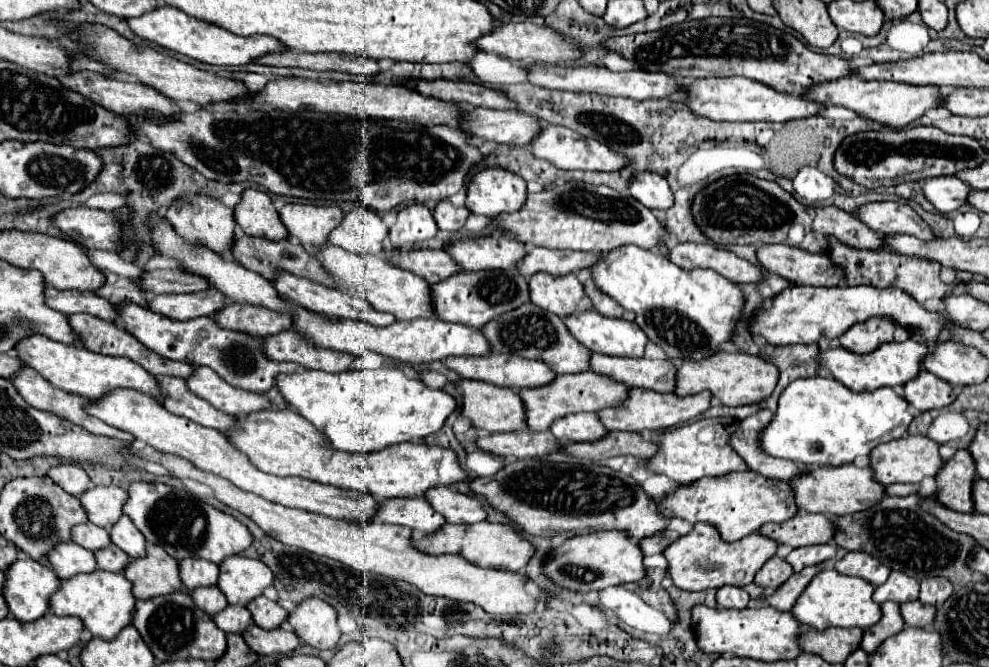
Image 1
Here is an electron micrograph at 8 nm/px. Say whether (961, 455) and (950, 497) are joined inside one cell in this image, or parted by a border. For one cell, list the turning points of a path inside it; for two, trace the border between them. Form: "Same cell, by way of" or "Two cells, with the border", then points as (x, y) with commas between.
Same cell, by way of (969, 471)

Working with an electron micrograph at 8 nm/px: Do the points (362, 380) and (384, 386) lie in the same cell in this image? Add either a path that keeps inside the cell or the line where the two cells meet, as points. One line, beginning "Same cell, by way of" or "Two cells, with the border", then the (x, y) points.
Same cell, by way of (371, 386)

